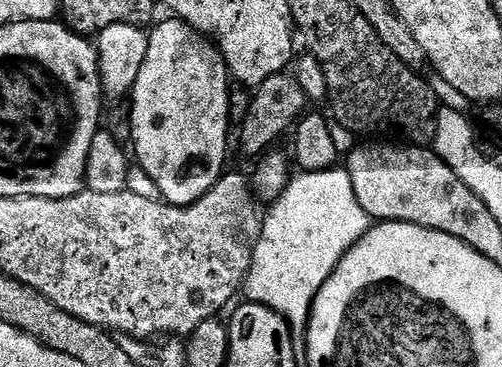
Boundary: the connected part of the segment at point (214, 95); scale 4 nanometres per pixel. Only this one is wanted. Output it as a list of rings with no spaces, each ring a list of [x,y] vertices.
[[[167,17],[164,23],[158,23],[150,28],[145,65],[141,65],[141,73],[137,73],[135,88],[129,96],[131,143],[139,158],[136,159],[138,166],[153,177],[162,202],[172,203],[175,207],[188,207],[213,189],[228,166],[226,131],[231,123],[227,92],[229,72],[218,46],[209,41],[208,36],[199,34],[178,17]]]

